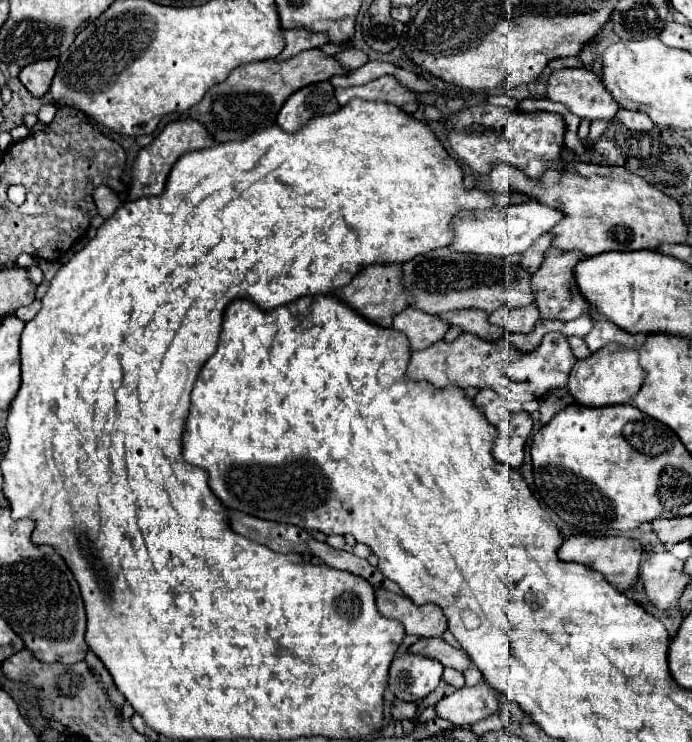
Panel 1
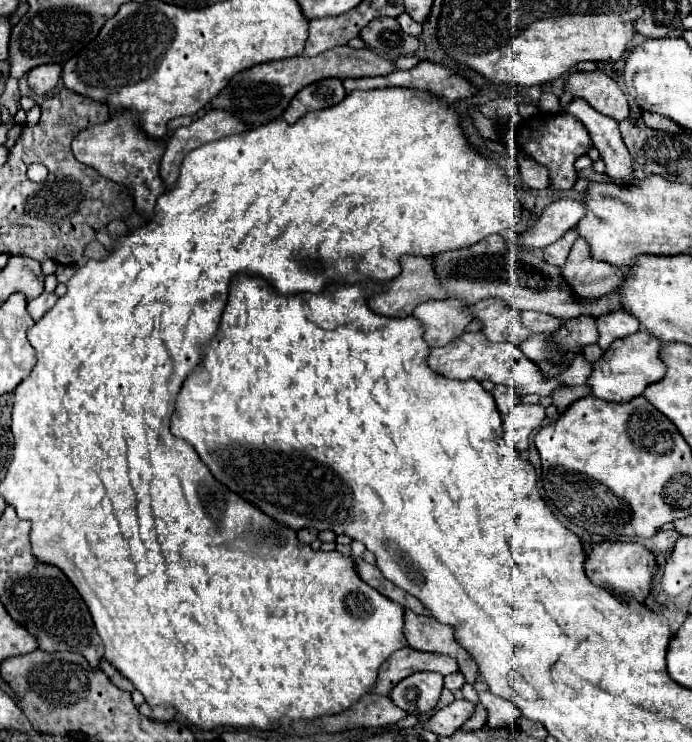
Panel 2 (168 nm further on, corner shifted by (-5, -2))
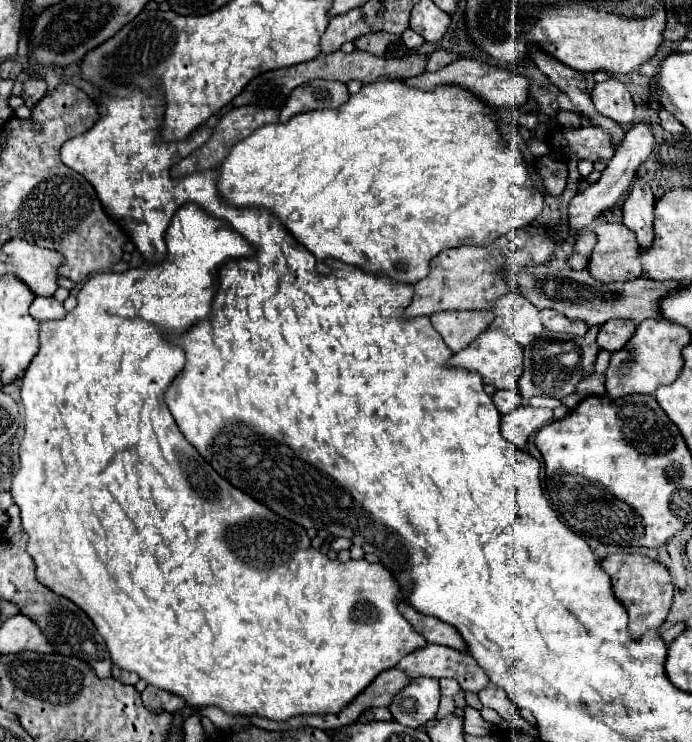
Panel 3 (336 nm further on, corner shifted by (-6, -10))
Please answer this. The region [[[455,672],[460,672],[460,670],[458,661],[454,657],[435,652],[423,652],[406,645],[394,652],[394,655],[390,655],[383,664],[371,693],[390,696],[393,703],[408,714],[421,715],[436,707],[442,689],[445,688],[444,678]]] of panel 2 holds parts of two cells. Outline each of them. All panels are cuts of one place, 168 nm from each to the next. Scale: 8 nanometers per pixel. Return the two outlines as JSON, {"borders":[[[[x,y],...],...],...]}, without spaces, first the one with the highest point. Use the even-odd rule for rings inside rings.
{"borders":[[[[406,645],[394,652],[394,655],[390,655],[390,658],[383,664],[371,693],[389,696],[391,690],[401,680],[410,674],[422,671],[438,672],[445,677],[460,672],[458,661],[454,657],[435,652],[423,652]]],[[[432,671],[415,672],[401,680],[389,696],[396,706],[408,714],[425,714],[432,711],[444,686],[442,674]]]]}

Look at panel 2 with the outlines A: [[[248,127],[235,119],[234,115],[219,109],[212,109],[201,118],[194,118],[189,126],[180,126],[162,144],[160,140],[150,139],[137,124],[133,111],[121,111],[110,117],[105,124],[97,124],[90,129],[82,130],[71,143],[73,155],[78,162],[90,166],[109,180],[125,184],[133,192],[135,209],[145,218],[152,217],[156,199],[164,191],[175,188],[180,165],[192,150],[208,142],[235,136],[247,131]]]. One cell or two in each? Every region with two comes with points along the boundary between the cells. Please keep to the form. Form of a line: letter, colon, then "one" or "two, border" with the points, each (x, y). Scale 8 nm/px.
A: two, border (164, 144), (158, 161), (158, 174), (165, 190)

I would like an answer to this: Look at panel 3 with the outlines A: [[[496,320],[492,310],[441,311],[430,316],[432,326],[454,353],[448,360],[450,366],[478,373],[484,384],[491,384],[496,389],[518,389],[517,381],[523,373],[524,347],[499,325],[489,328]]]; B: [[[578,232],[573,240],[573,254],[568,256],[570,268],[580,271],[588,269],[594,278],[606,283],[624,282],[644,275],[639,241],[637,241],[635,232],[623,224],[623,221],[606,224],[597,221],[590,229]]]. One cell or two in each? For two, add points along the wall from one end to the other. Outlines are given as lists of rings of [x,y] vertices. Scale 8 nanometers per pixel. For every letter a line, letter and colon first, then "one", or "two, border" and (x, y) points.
A: two, border (488, 328), (471, 341), (454, 353)
B: two, border (591, 228), (596, 236), (596, 243), (588, 259), (588, 268)

